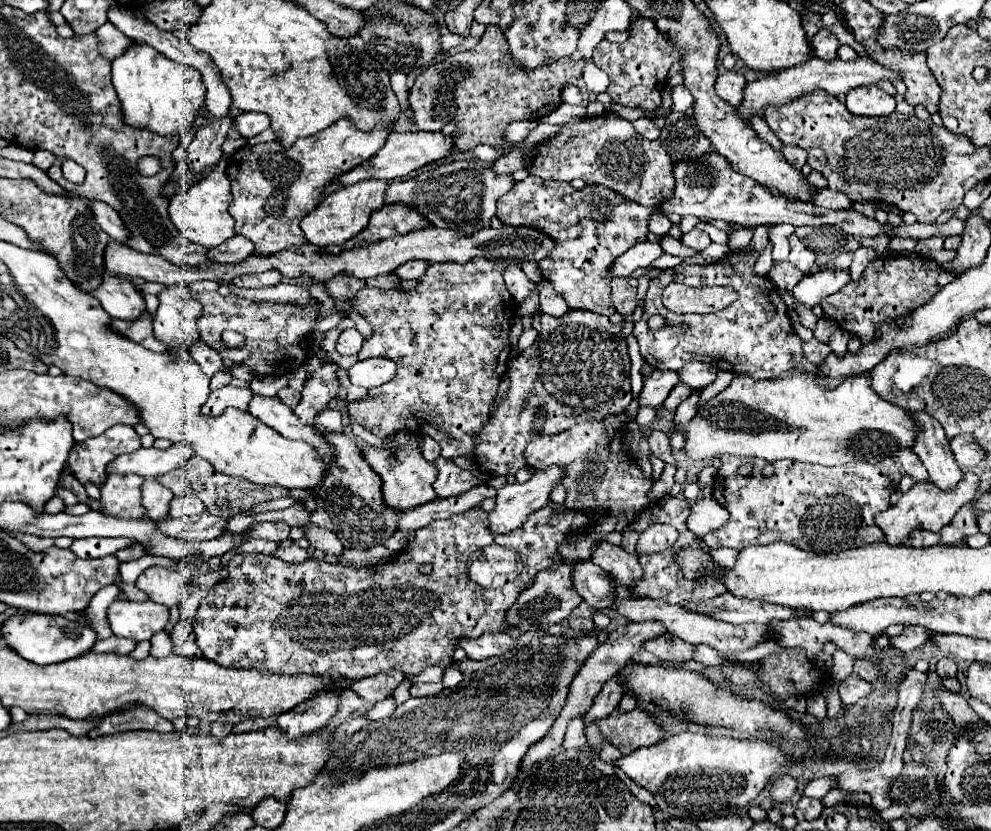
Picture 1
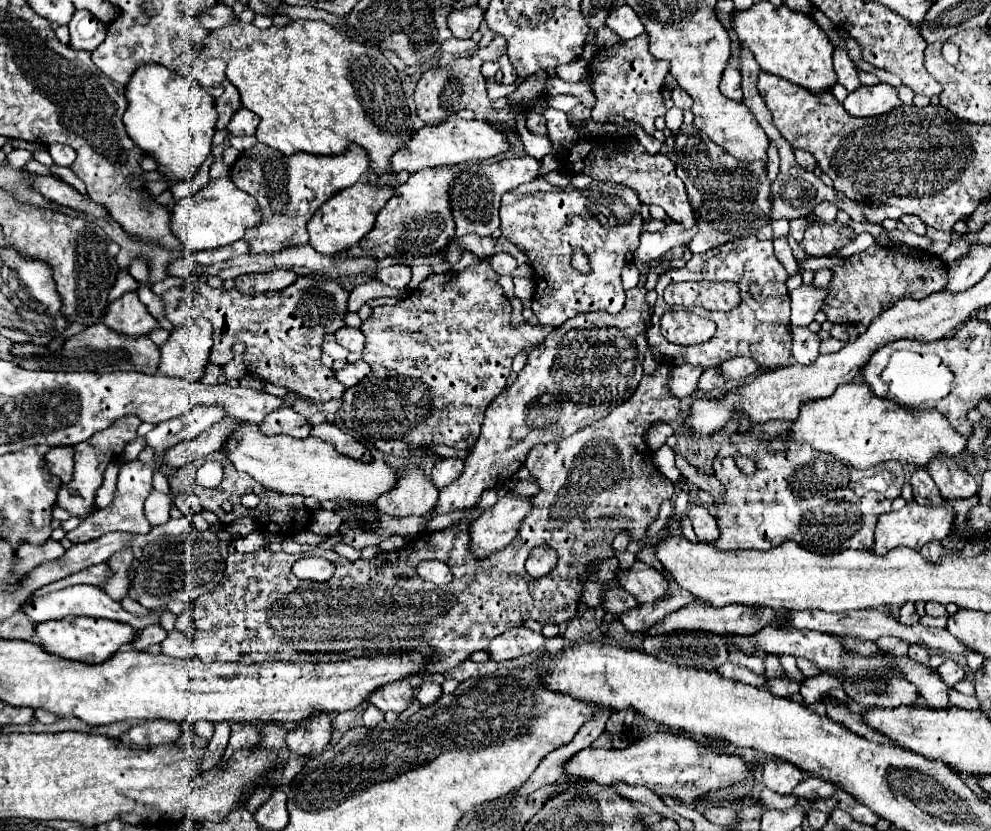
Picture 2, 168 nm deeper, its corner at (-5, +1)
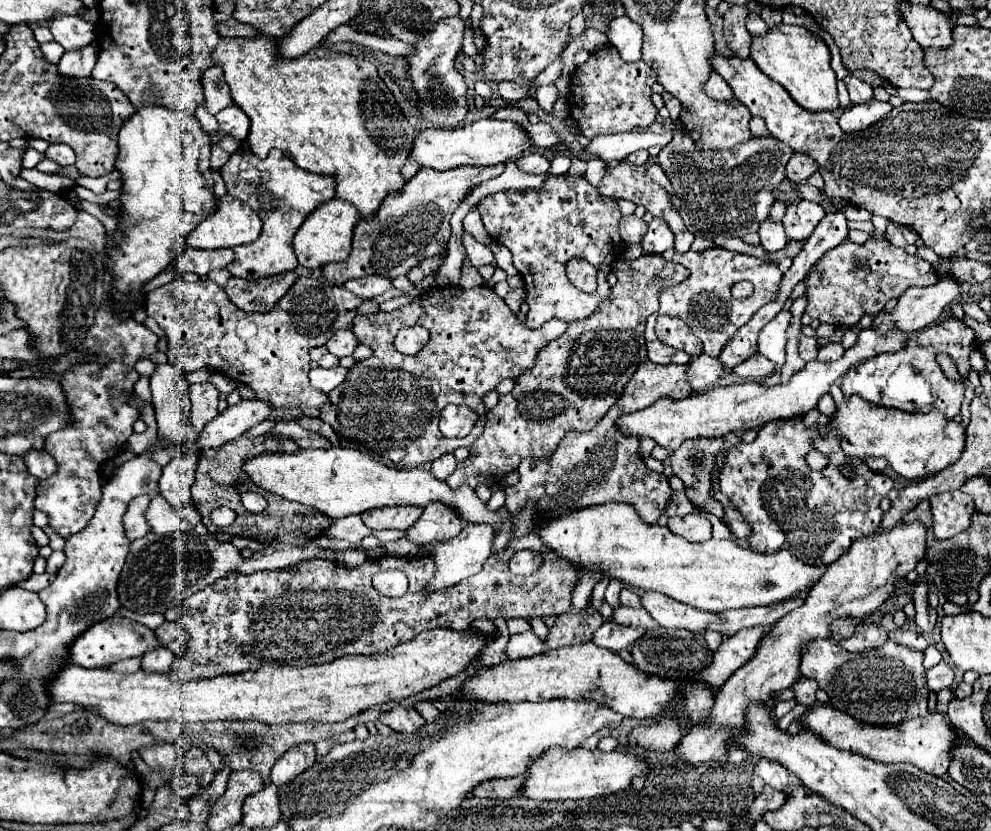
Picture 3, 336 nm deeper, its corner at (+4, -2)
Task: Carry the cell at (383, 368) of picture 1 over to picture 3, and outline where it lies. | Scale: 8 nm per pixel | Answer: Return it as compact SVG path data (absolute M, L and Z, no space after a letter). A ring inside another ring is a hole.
M315 367L309 371L309 379L311 385L323 393L331 393L335 387L339 387L343 383L347 375L345 367L333 367L333 369L323 369L323 367Z

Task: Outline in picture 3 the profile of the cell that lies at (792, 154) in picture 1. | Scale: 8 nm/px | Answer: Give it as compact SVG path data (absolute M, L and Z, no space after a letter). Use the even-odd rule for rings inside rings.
M795 153L787 163L787 177L793 183L801 183L809 179L815 171L817 171L817 163L805 153Z

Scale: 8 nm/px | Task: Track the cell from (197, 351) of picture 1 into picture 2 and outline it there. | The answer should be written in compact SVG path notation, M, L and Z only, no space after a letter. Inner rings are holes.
M208 364L206 370L204 370L204 376L202 376L202 384L226 384L222 368L214 366L214 364Z

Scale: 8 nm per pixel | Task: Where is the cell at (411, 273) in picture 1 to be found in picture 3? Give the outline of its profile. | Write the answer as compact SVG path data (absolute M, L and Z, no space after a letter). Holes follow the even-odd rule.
M375 273L375 275L361 277L361 279L349 279L347 283L343 283L343 287L361 299L371 299L375 295L383 295L385 291L389 291L393 287L393 283L389 277Z

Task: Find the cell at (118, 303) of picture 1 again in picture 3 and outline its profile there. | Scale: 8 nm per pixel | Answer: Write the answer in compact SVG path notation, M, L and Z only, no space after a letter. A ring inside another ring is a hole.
M113 305L99 309L95 323L81 345L81 349L95 353L99 361L73 367L73 371L61 377L75 425L49 435L47 451L57 459L57 473L51 479L37 483L35 497L35 509L47 513L49 525L61 537L81 531L95 515L95 507L101 499L101 463L111 459L127 443L133 433L133 423L139 419L139 411L121 399L121 391L133 391L133 385L139 379L133 369L137 359L157 351L159 337L153 331L133 317L117 319L119 315L115 313L117 309Z

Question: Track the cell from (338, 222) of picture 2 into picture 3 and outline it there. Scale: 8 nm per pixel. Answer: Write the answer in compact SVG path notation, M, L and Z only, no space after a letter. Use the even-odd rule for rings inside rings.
M329 199L327 203L319 205L303 223L303 227L295 233L295 255L299 265L307 269L319 269L331 261L343 261L351 253L351 239L353 229L359 223L359 211L353 203L345 199Z

